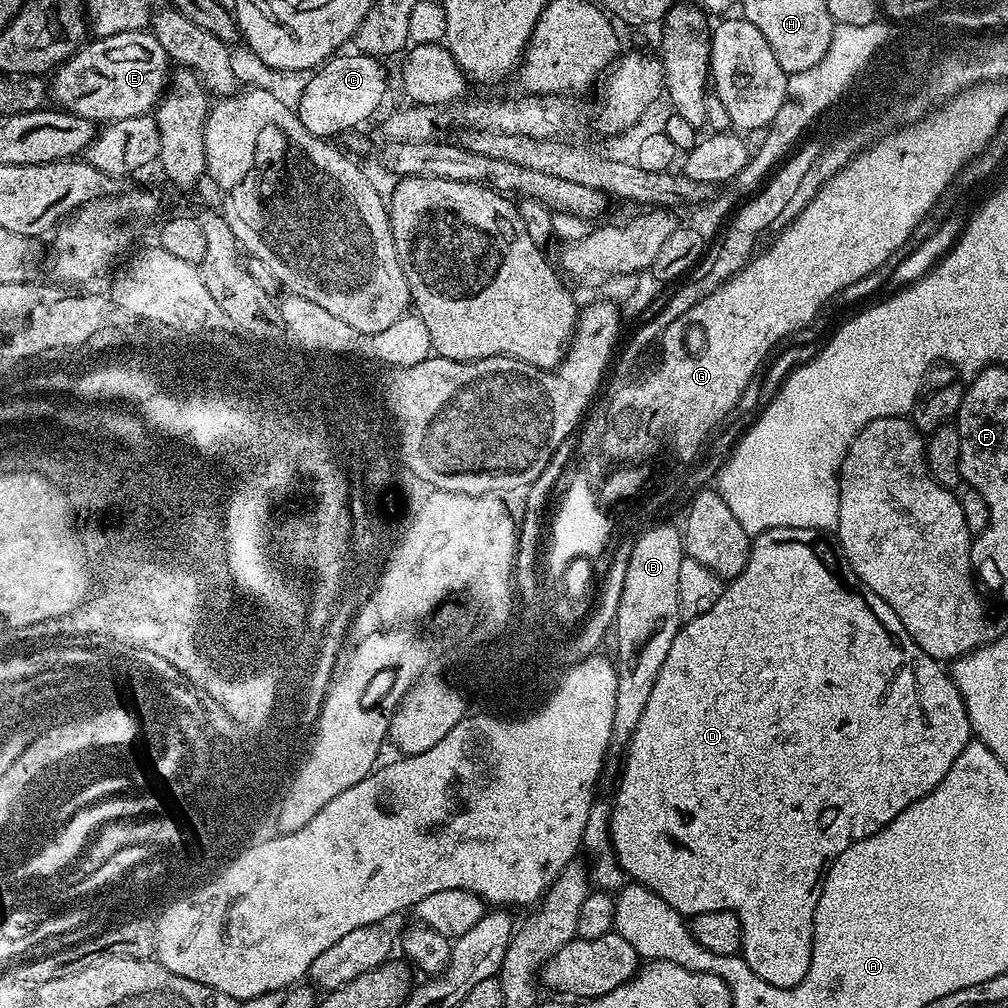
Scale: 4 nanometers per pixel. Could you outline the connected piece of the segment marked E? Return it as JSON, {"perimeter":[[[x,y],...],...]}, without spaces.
{"perimeter":[[[151,31],[123,32],[92,38],[79,48],[69,60],[65,60],[50,76],[50,92],[65,112],[86,118],[90,122],[111,122],[122,118],[147,116],[160,103],[170,79],[170,61],[166,50]]]}

